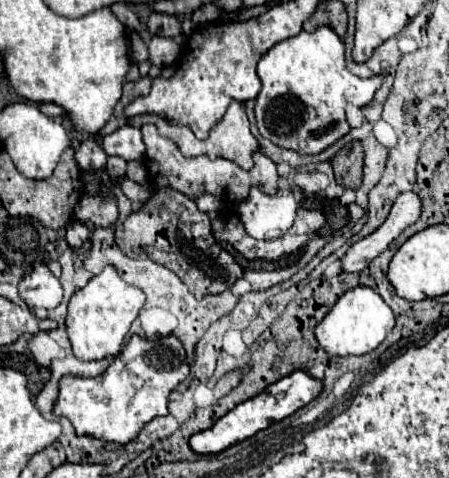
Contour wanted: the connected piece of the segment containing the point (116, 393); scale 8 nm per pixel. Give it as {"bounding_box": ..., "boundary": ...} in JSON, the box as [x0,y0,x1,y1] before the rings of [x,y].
{"bounding_box":[53,335,187,445],"boundary":[[[133,335],[103,375],[91,379],[65,375],[59,381],[59,397],[53,413],[67,417],[79,435],[91,435],[101,441],[125,445],[139,435],[147,421],[169,413],[169,393],[185,381],[187,375],[187,355],[175,335],[157,341]]]}

